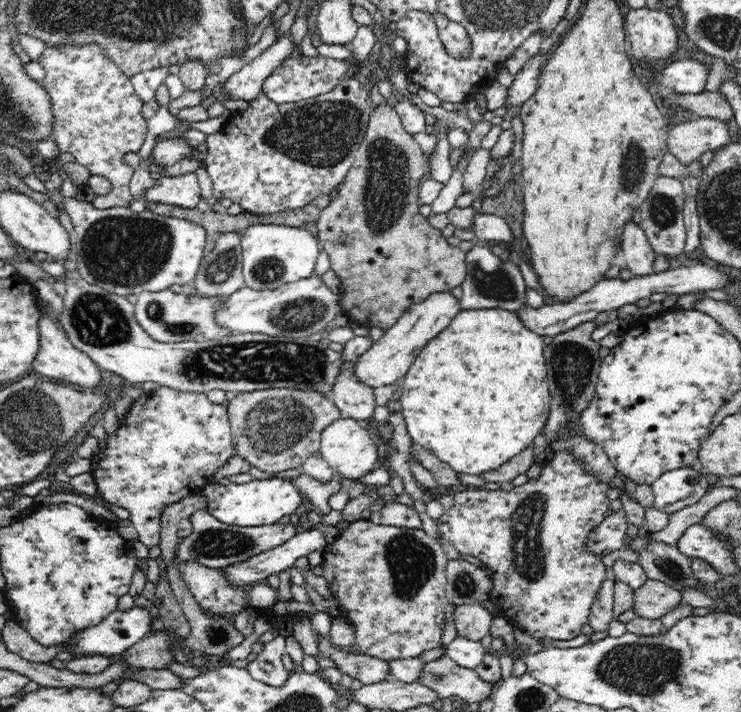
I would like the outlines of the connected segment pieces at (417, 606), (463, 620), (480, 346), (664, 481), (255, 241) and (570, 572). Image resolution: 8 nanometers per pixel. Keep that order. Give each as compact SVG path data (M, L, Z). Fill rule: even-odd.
M359 520L350 523L346 530L340 532L337 539L324 548L323 551L323 572L322 576L327 580L327 586L330 588L334 597L340 603L340 616L346 617L346 620L354 627L355 644L354 647L358 652L384 660L402 660L404 658L414 658L420 656L425 650L432 650L440 644L442 628L444 628L444 608L449 600L445 596L445 586L447 585L446 565L448 559L438 540L430 537L422 529L416 528L397 528L396 526L383 526L375 524L370 520Z
M481 603L460 604L454 612L457 636L480 641L489 634L493 616Z
M485 308L476 310L466 310L458 313L450 323L448 328L445 328L430 340L428 344L419 352L418 357L412 363L409 372L403 377L400 388L402 397L400 404L402 405L402 415L406 421L408 433L412 437L413 443L418 443L425 450L434 454L443 463L449 464L456 472L464 472L464 474L476 474L496 470L501 464L508 462L514 456L527 450L533 445L533 440L537 435L542 433L545 424L548 421L552 396L549 392L547 382L547 367L546 357L544 356L543 336L536 334L533 330L526 328L522 323L520 315L516 312L504 310L503 308ZM472 348L472 358L454 358L454 356L462 356L462 352L470 354Z
M684 467L664 472L651 485L654 491L652 508L670 516L696 504L704 494L708 494L710 479L708 475L702 475L702 471Z
M258 221L241 233L240 247L245 286L254 290L274 290L302 278L312 277L322 249L319 240L305 227L261 224Z
M552 452L546 465L542 467L541 474L536 479L528 479L525 484L515 487L510 491L503 491L502 489L489 490L474 489L458 491L454 496L454 506L438 519L439 532L441 536L448 539L461 554L470 554L474 558L478 558L488 568L489 576L493 582L493 591L489 596L499 609L500 615L504 616L508 621L516 625L516 628L527 632L532 638L552 638L552 640L572 640L576 636L580 636L582 626L586 626L588 617L590 616L590 606L596 600L596 594L602 586L602 582L606 580L608 575L608 568L602 561L602 555L596 555L586 547L586 540L590 532L594 528L600 527L603 521L607 518L606 511L610 509L609 500L606 497L608 492L608 483L598 483L594 475L584 471L584 465L578 463L574 459L572 452Z

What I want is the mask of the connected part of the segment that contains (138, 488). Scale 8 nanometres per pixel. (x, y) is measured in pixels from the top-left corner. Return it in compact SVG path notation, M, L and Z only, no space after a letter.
M167 387L143 393L135 400L116 431L108 436L100 423L91 428L90 436L100 441L100 451L93 457L96 466L92 476L97 484L100 501L123 508L130 513L129 520L138 532L139 541L149 549L159 546L161 534L160 518L166 506L183 498L198 495L213 481L218 468L235 455L235 444L227 408L212 404L206 393L179 392Z

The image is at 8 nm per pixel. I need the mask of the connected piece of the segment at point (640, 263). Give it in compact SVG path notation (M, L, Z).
M632 219L624 224L620 234L620 249L626 266L634 276L646 276L654 273L654 258L657 253L649 243L643 228Z

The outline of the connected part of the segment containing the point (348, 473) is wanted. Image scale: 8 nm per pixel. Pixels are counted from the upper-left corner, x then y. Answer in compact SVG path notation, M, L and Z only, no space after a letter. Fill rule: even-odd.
M340 418L329 424L319 438L319 455L343 478L362 478L374 469L378 462L377 444L364 429L364 425L356 419Z

